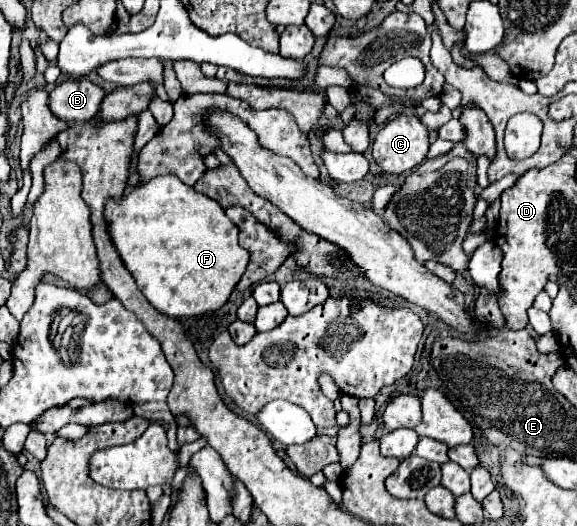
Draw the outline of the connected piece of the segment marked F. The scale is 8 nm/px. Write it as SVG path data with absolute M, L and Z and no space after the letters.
M175 175L155 177L135 187L119 201L107 199L103 219L113 247L127 271L133 275L137 287L143 291L147 301L167 317L193 317L219 309L229 299L249 263L249 253L237 243L237 225L225 215L223 207L197 193L193 187L187 187Z

